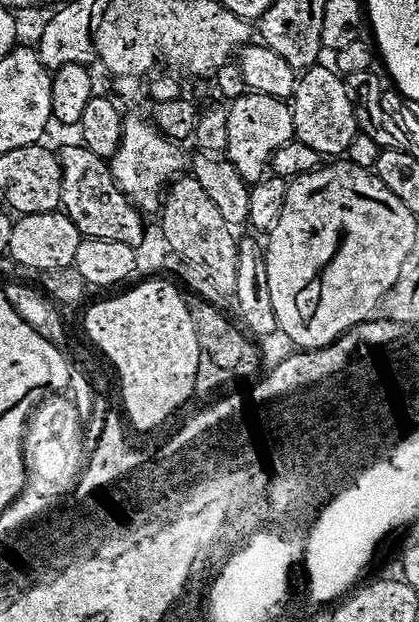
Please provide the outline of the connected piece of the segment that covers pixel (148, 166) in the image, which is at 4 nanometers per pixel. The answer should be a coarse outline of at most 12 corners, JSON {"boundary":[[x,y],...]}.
{"boundary":[[128,114],[110,160],[137,210],[159,211],[181,147]]}

